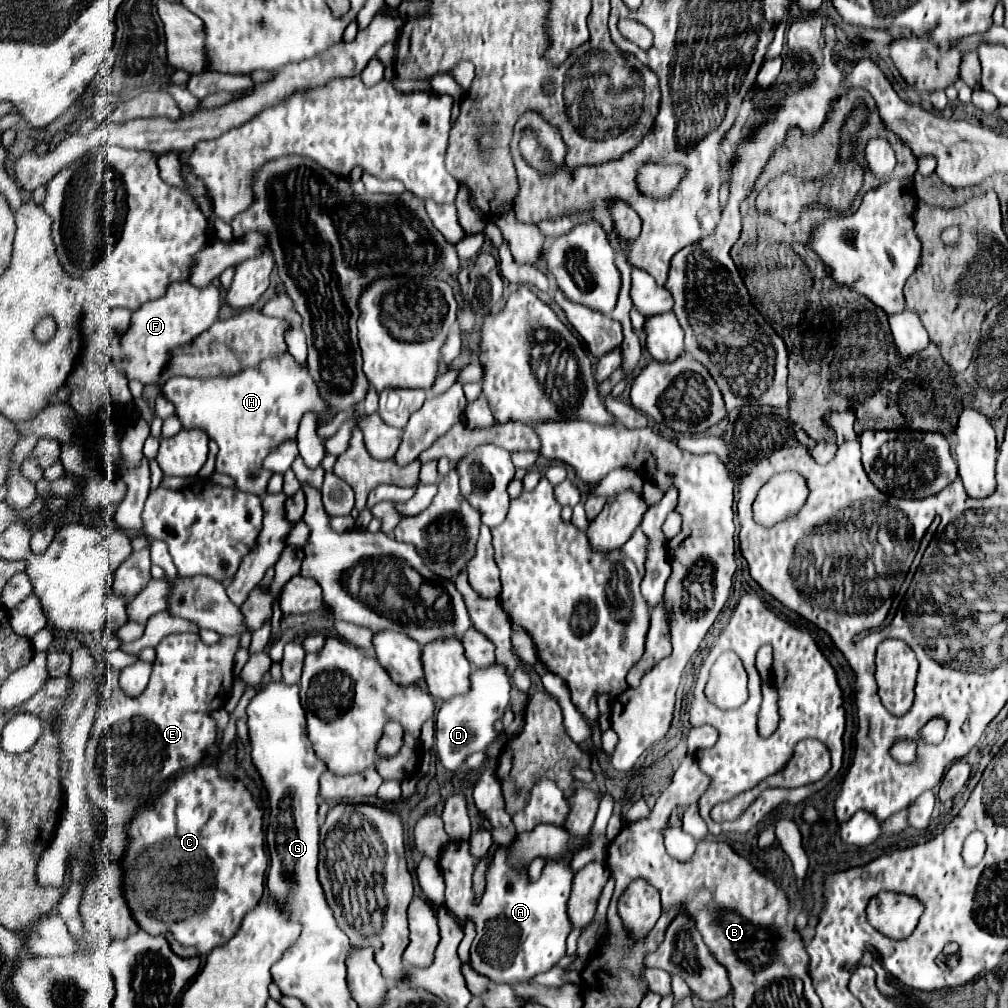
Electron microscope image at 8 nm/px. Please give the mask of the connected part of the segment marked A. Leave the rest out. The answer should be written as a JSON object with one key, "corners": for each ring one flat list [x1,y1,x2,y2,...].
{"corners":[[452,842,440,856,440,870,446,880,446,906,450,910,450,904,456,902,462,906,458,912,458,920,464,920,472,916,476,924,476,938,472,942,472,954,470,954,470,964,472,968,486,976,492,982,500,984,524,984,530,982,534,976,548,972,552,966,558,964,558,958,564,956,566,952,566,938,572,930,572,922,568,916,568,900,572,894,572,882,574,882,574,870,570,868,572,862,572,852,564,852,560,858,546,858,546,866,542,870,542,876,536,882,526,880,526,870,522,872,512,872,510,866,506,864,506,854,504,848,500,848,494,854,492,866,486,874,486,892,482,896,482,902,478,906,472,904,472,874,476,868,478,858,470,858,470,850,466,850,466,842]]}

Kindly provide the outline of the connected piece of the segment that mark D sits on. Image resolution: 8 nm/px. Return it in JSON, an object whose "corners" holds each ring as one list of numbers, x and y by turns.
{"corners":[[498,662,488,668,476,668,470,674,470,692,462,694,462,696,452,696,450,700,446,700,436,718,436,746,438,746,438,756,440,756,440,762,444,764,444,768,448,768,452,772,462,770,466,766,466,760,470,754,486,752,492,741,499,736,499,732,494,728,494,722,502,718,508,704,510,704,510,676,508,676,506,668]]}

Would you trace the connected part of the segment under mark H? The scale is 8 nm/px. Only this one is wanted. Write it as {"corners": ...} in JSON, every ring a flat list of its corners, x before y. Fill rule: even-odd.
{"corners":[[284,352,276,358,266,358,256,366,248,366,238,374,232,376,212,376,212,378,172,378,166,386,162,386,162,394,174,404,176,416,186,420,188,418,188,428,198,428,204,430,212,440,218,444,218,458,216,458,216,472,228,474,240,490,246,490,250,494,262,496,266,494,266,484,272,476,270,470,262,470,260,464,262,460,276,450,280,444,286,440,296,440,300,420,307,412,312,412,316,416,316,424,324,426,334,420,334,412,328,406,328,402,320,396,320,390,312,376,308,373,308,364,300,364,294,360,292,354],[250,472,258,472,258,476,252,480]]}

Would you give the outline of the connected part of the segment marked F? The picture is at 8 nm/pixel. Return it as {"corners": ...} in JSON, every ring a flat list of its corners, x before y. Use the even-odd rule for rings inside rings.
{"corners":[[174,282,162,298,146,302,132,314,126,332,118,340,122,350,122,362,116,362,118,370,128,380,140,380,144,384,154,382,162,368,166,366,166,362,170,360,168,352,186,342,192,342,198,334,208,330,216,320,218,308,220,308,218,288,214,286,194,288,190,286,190,282]]}

